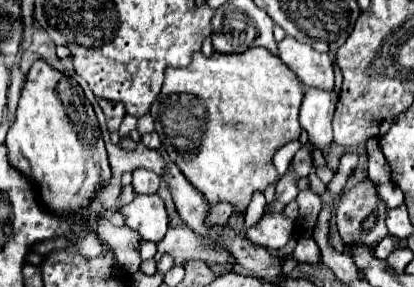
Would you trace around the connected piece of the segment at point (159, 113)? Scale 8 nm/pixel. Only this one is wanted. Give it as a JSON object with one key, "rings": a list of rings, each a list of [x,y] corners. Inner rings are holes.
{"rings":[[[248,48],[246,52],[234,56],[214,52],[212,58],[198,52],[194,54],[190,66],[166,70],[166,80],[150,114],[154,118],[156,134],[166,146],[170,160],[182,170],[186,180],[202,192],[206,202],[228,202],[232,204],[234,214],[244,216],[254,192],[264,192],[270,184],[278,182],[278,170],[272,164],[278,148],[300,138],[302,130],[296,130],[296,120],[302,98],[302,82],[298,82],[294,72],[290,72],[280,58],[266,48]]]}

